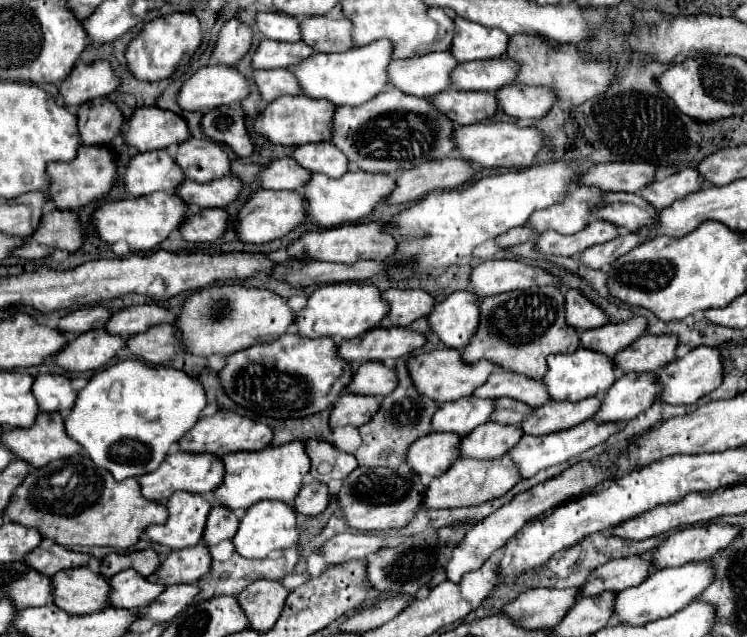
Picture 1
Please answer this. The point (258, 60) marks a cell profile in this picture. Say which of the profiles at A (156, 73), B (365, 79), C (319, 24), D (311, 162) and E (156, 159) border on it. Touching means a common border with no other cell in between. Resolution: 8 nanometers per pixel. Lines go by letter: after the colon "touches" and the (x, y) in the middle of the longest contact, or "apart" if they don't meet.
A: apart
B: touches (301, 59)
C: touches (308, 45)
D: apart
E: apart

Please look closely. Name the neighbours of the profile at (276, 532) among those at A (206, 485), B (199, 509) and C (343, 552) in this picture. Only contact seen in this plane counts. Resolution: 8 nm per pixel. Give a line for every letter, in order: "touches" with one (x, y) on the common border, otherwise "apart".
A: apart
B: apart
C: apart

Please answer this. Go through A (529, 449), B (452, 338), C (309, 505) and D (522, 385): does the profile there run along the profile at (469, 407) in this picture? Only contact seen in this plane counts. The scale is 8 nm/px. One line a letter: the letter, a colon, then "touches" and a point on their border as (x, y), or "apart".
A: apart
B: apart
C: apart
D: touches (484, 397)

